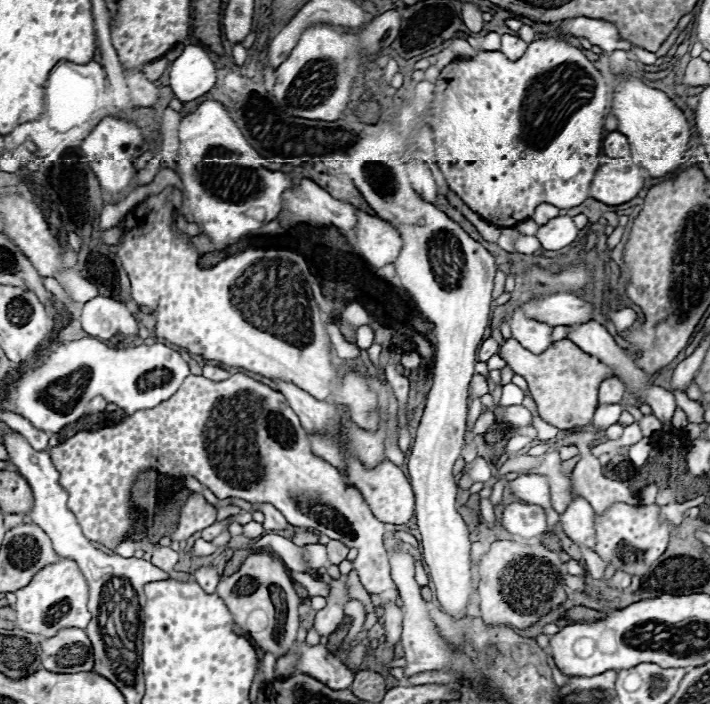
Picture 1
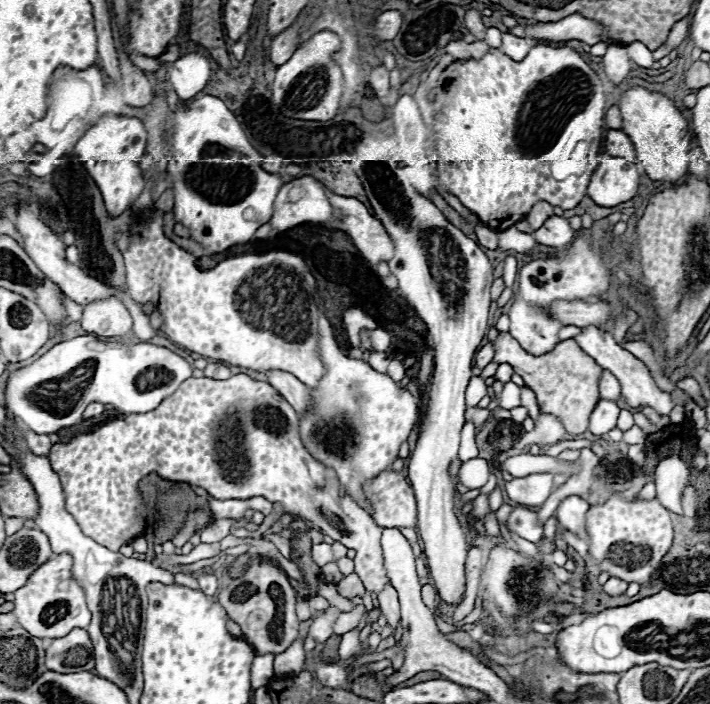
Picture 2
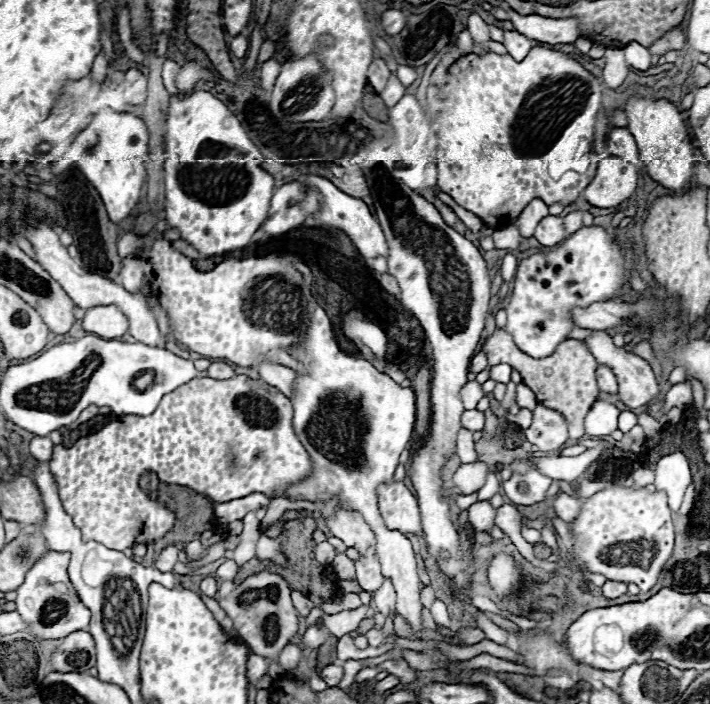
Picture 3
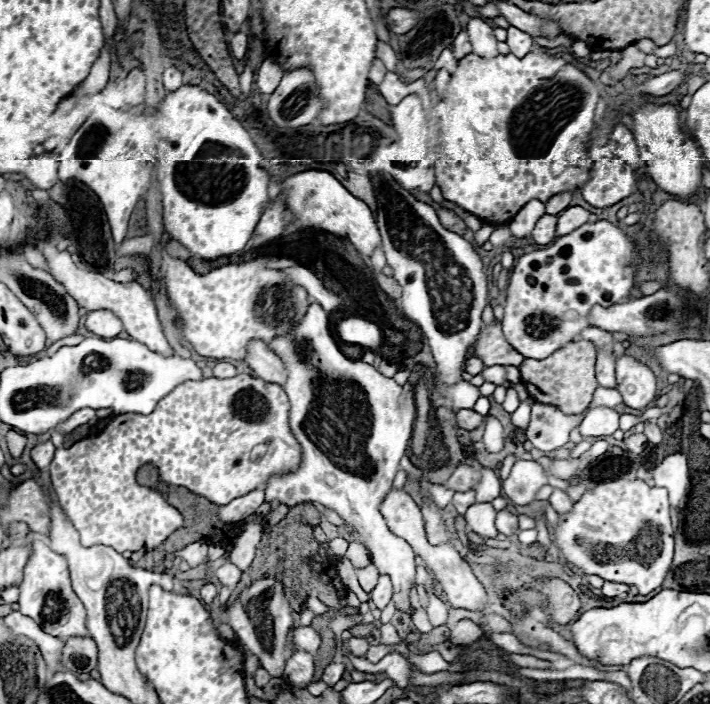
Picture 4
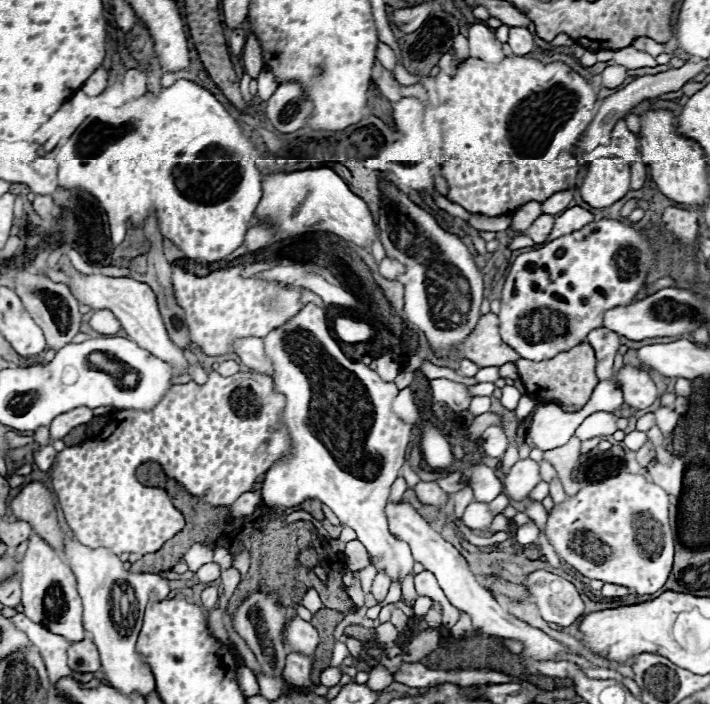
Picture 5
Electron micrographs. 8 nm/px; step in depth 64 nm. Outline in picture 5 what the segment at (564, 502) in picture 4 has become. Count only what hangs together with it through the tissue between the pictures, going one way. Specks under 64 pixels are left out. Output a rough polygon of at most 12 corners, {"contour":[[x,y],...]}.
{"contour":[[550,480],[550,496],[554,504],[566,500],[560,480]]}

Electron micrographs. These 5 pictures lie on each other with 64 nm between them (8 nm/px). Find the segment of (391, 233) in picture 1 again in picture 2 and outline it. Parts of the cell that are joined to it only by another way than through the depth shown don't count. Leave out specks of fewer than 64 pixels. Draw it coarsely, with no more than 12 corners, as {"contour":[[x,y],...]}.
{"contour":[[326,192],[344,230],[368,262],[394,256],[382,222],[360,200]]}

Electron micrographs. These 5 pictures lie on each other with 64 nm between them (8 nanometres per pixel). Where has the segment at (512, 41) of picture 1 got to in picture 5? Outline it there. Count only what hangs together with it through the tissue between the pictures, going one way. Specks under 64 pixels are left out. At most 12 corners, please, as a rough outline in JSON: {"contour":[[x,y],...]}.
{"contour":[[520,26],[510,28],[510,48],[524,56],[534,50],[532,32]]}

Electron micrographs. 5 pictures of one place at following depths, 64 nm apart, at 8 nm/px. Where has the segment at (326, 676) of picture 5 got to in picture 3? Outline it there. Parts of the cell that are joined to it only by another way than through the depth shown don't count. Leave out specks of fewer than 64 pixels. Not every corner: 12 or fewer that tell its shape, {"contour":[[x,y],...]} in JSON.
{"contour":[[326,666],[320,672],[328,686],[338,686],[342,666]]}

